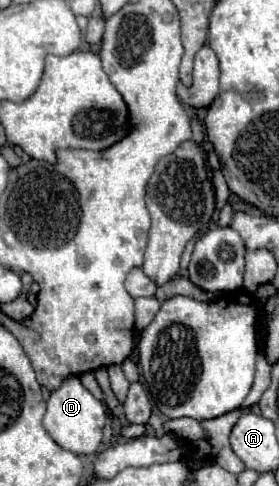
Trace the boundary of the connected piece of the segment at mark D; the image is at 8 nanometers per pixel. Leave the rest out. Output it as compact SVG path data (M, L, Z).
M78 376L66 378L58 390L54 390L48 398L48 410L44 416L44 428L50 438L70 450L74 454L92 454L102 442L102 428L106 424L106 408L104 402L94 398L90 390L86 390Z

